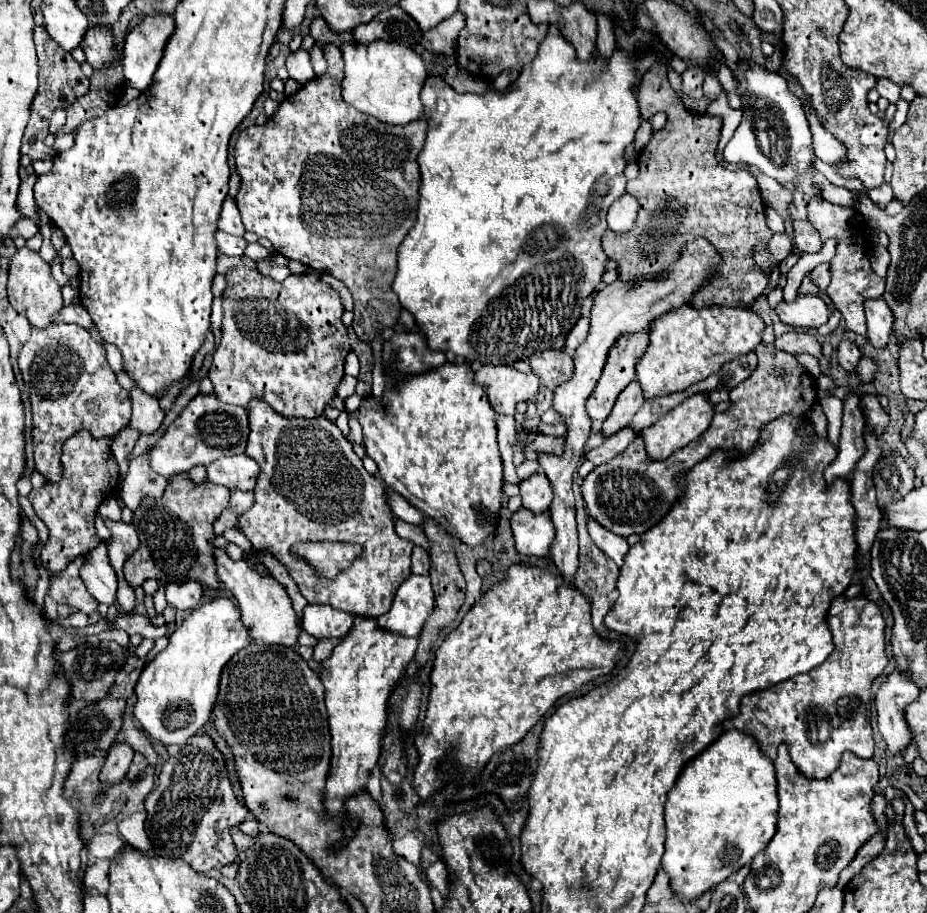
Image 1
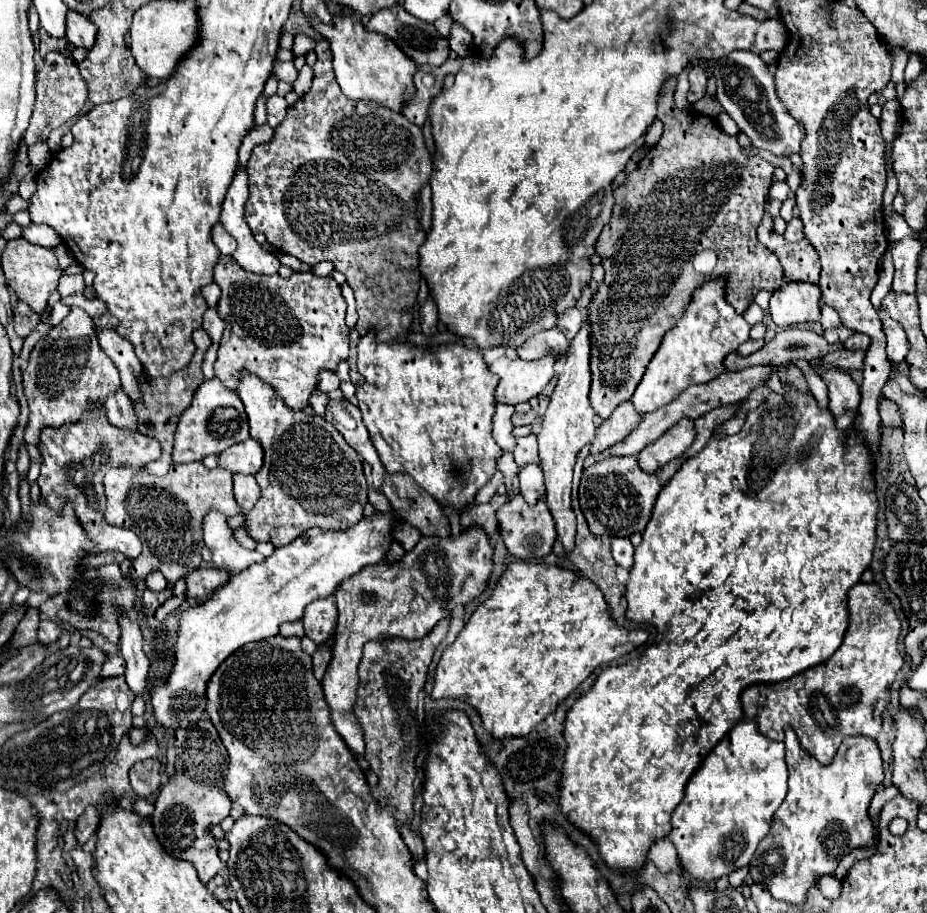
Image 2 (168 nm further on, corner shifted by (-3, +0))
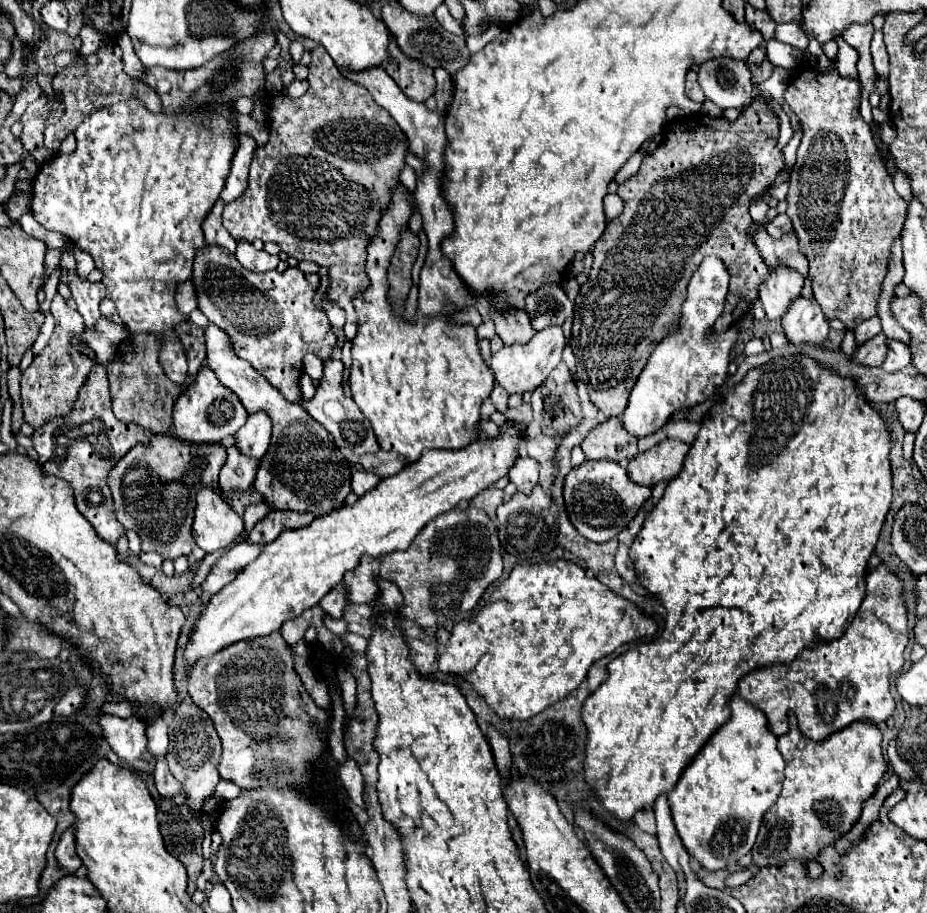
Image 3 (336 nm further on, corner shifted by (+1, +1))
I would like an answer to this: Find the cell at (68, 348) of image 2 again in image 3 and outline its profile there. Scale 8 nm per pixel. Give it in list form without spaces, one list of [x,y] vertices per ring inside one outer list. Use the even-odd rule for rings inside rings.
[[[55,293],[51,301],[51,313],[55,317],[55,333],[49,341],[49,345],[43,349],[41,355],[33,359],[33,363],[23,371],[21,375],[21,405],[25,411],[25,421],[33,425],[35,429],[47,423],[49,419],[57,415],[67,415],[73,401],[77,399],[79,387],[85,383],[87,375],[93,369],[93,361],[89,357],[83,357],[69,341],[71,337],[81,337],[85,331],[85,323],[81,321],[81,315],[67,307],[65,299]]]

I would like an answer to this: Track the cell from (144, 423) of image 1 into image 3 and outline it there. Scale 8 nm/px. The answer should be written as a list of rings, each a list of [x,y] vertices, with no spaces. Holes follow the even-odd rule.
[[[59,267],[59,271],[61,271],[59,281],[71,289],[71,297],[77,303],[77,311],[85,319],[85,327],[93,329],[101,317],[99,303],[105,297],[105,285],[103,283],[91,283],[89,279],[79,277],[77,271],[71,271],[71,269]]]

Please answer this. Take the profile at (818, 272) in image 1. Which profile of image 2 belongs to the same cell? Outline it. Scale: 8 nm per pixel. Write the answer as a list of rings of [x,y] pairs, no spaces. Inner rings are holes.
[[[765,210],[761,226],[757,228],[757,238],[769,250],[773,250],[785,270],[785,278],[789,282],[811,282],[817,284],[821,278],[821,264],[817,258],[817,250],[807,240],[787,242],[781,234],[773,232],[773,216]]]

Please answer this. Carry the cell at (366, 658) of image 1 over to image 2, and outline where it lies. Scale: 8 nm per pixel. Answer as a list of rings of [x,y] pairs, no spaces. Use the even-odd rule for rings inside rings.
[[[471,528],[457,538],[421,538],[397,564],[365,566],[337,588],[339,622],[331,662],[321,684],[325,702],[331,710],[331,722],[355,756],[365,754],[365,734],[361,734],[361,726],[357,726],[357,716],[353,716],[359,682],[357,666],[361,662],[363,646],[371,640],[417,640],[427,636],[441,618],[471,600],[471,590],[481,590],[487,584],[491,574],[491,554],[493,546],[487,534],[479,528]],[[365,590],[373,590],[375,604],[367,606],[361,602],[361,592]]]

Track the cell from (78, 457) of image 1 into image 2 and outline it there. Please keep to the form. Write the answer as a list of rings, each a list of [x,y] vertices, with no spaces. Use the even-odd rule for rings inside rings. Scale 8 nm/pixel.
[[[93,406],[87,410],[77,424],[67,424],[61,428],[45,428],[41,432],[41,454],[43,466],[37,480],[41,488],[41,498],[53,512],[61,512],[67,502],[73,504],[77,520],[81,522],[85,534],[95,544],[91,554],[121,552],[127,558],[137,558],[141,554],[141,540],[137,534],[125,528],[113,528],[103,520],[105,510],[105,490],[103,476],[107,470],[117,466],[145,466],[161,456],[159,442],[155,438],[133,434],[129,430],[119,430],[109,424],[103,406]]]

